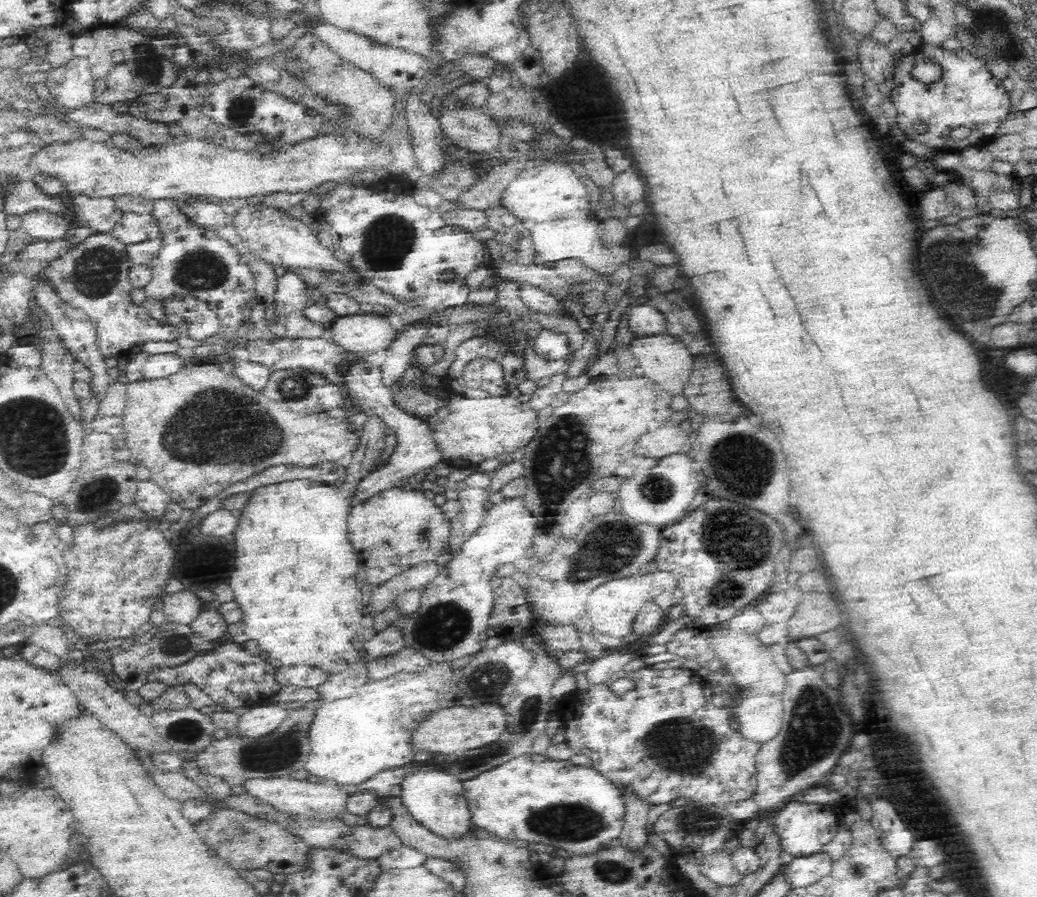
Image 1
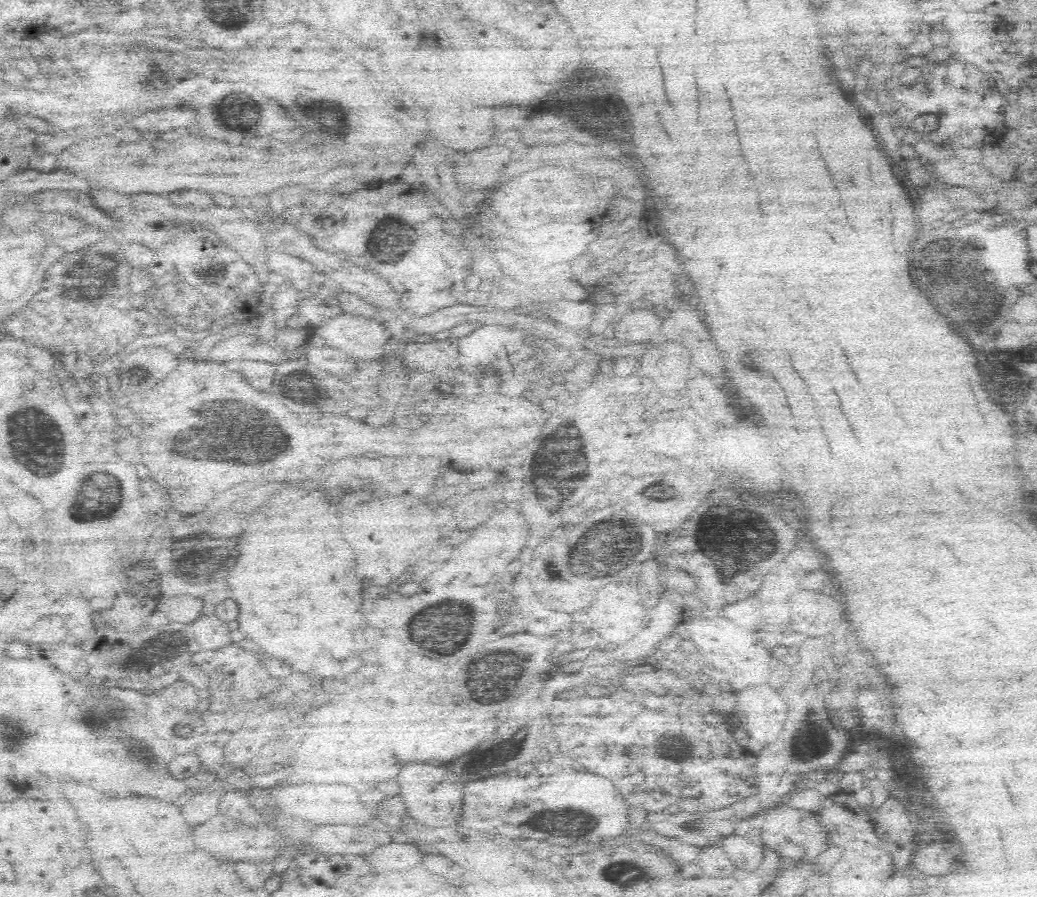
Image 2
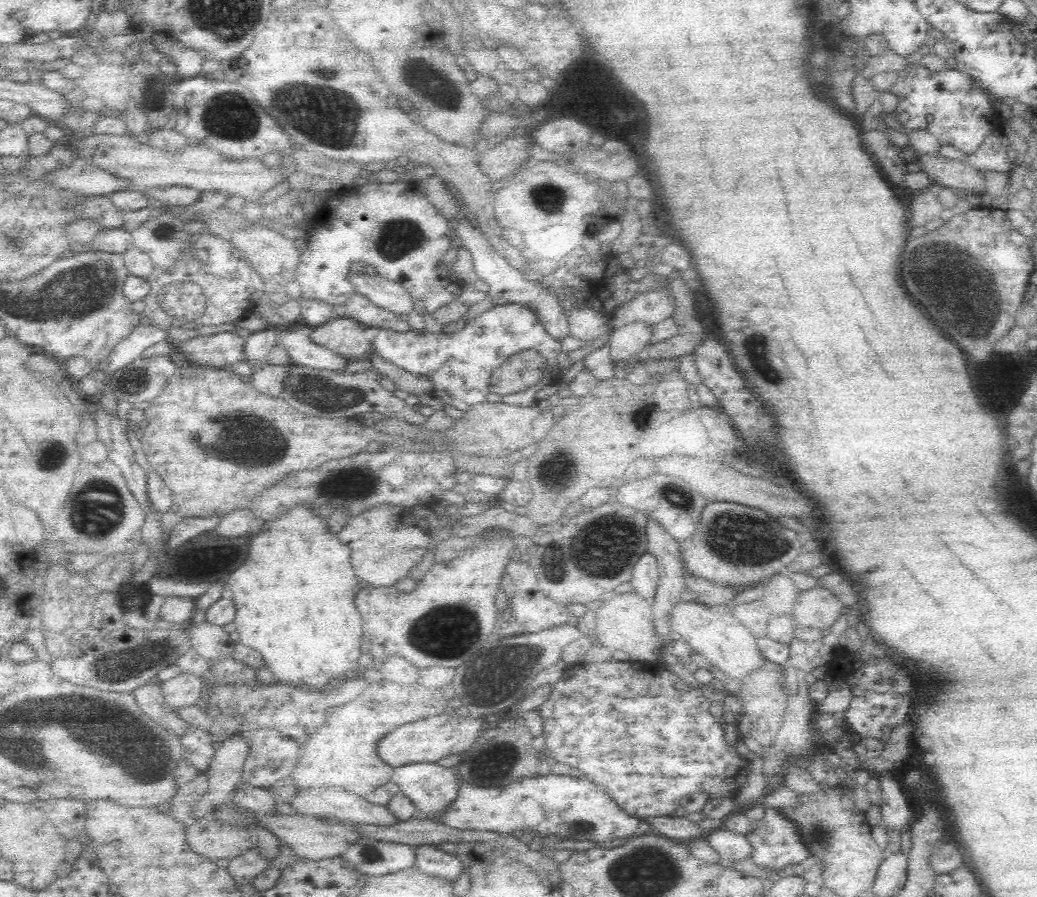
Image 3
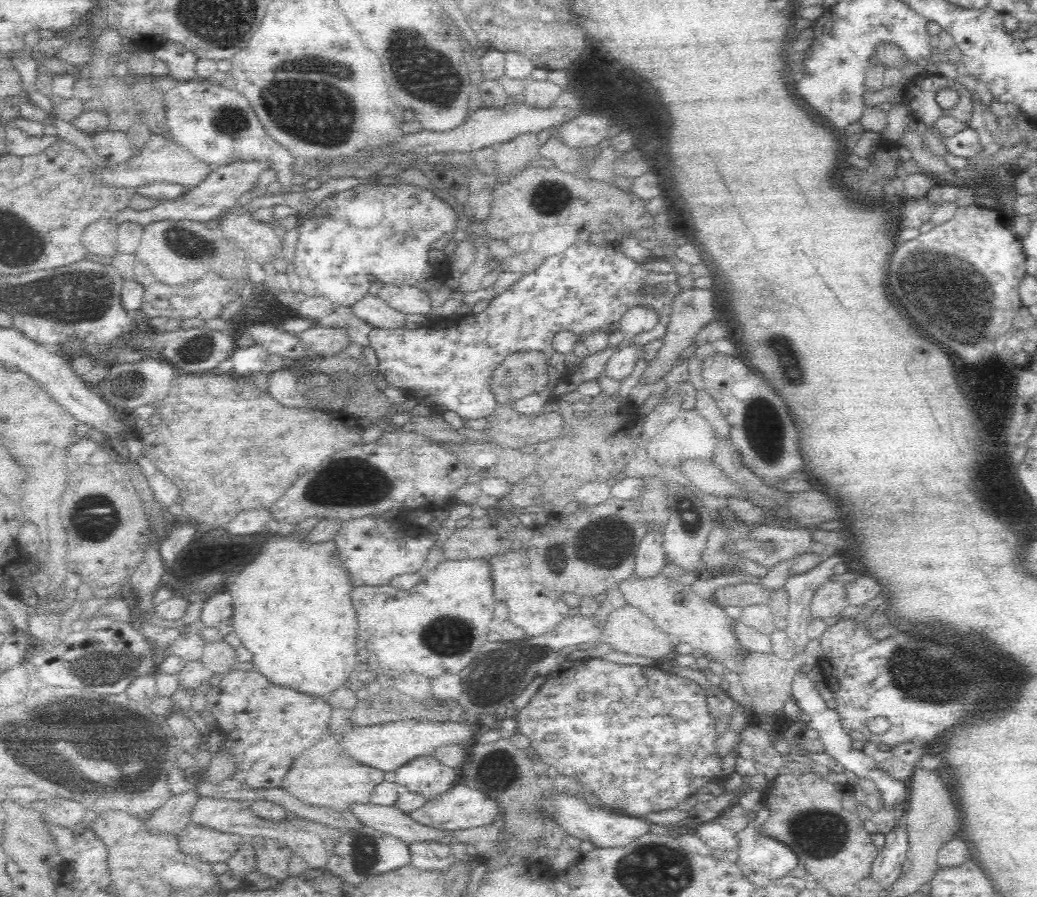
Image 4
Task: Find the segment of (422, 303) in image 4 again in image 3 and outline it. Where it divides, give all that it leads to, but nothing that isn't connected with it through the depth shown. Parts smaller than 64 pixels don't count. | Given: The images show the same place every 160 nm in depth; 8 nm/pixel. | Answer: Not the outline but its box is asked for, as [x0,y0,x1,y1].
[349,268,414,319]

